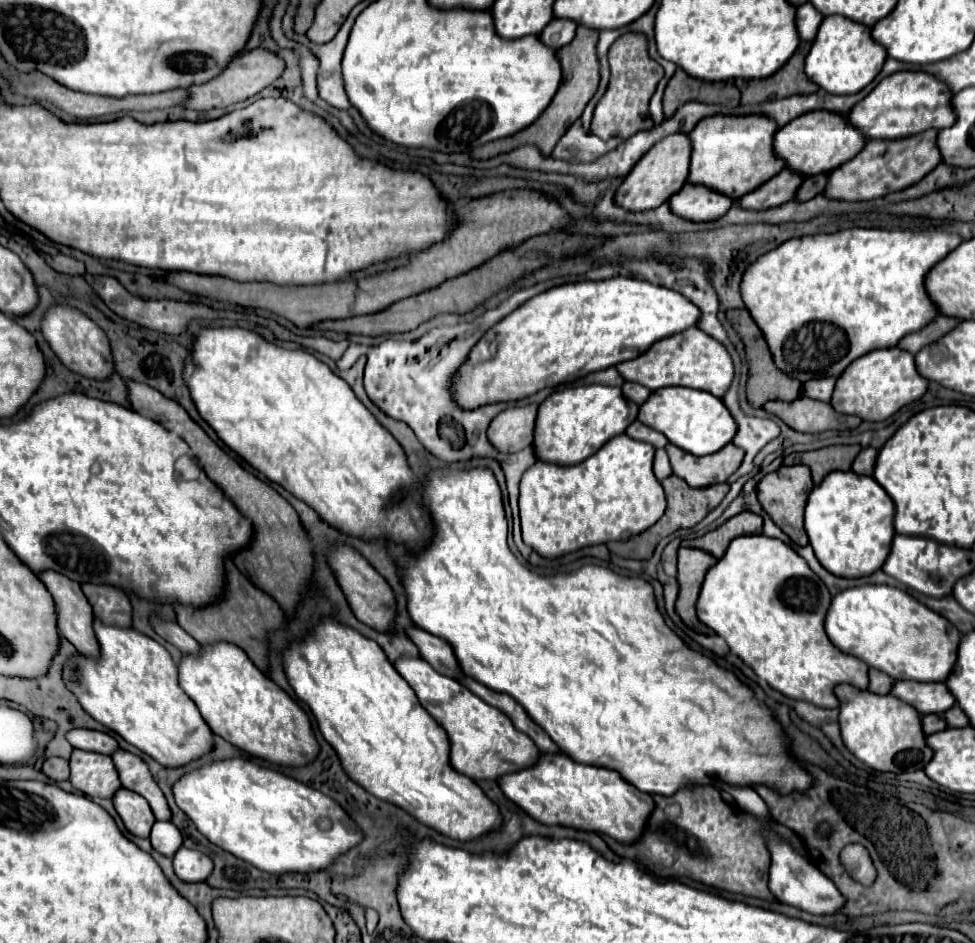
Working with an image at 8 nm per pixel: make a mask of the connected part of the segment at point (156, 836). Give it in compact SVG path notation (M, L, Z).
M155 822L151 836L149 836L153 848L165 856L175 856L175 852L181 848L183 838L181 832L173 826L173 822Z

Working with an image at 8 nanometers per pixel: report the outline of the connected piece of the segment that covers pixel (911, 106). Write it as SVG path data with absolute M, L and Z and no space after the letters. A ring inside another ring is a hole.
M901 70L883 78L855 108L849 112L849 122L857 126L867 140L895 140L907 138L929 128L949 128L955 124L955 112L951 112L951 96L947 84L939 84L935 76L927 72Z

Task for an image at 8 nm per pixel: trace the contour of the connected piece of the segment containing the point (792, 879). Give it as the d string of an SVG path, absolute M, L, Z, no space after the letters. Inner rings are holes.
M771 834L767 836L769 850L771 850L771 868L769 868L769 888L775 894L779 902L785 902L789 906L801 908L809 914L825 916L825 914L837 914L843 910L845 900L843 894L839 894L837 886L831 882L817 866L813 866L809 860L805 860L801 854L793 850L791 844L779 840L779 836Z

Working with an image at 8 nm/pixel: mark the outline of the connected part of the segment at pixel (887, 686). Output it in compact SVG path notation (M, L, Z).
M875 668L869 670L869 690L875 692L875 694L889 694L891 692L891 686L893 686L893 680L885 674L885 672L879 672Z

